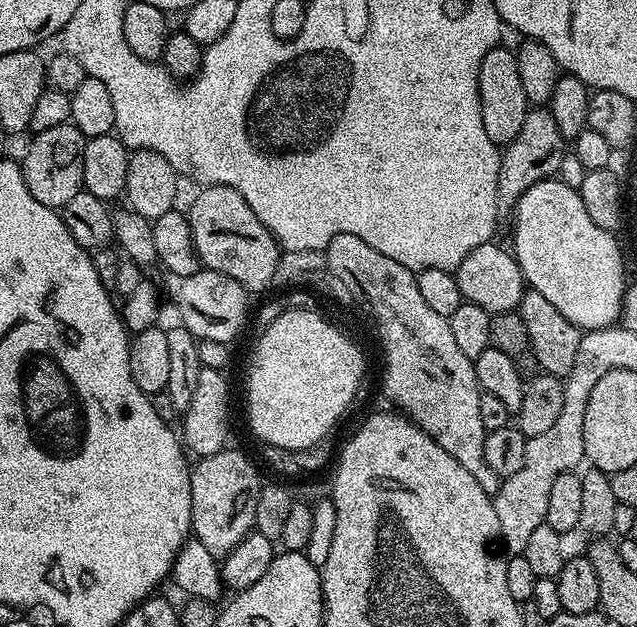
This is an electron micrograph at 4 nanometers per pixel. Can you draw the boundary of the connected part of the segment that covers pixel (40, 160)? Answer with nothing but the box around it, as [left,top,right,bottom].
[20,122,85,209]

